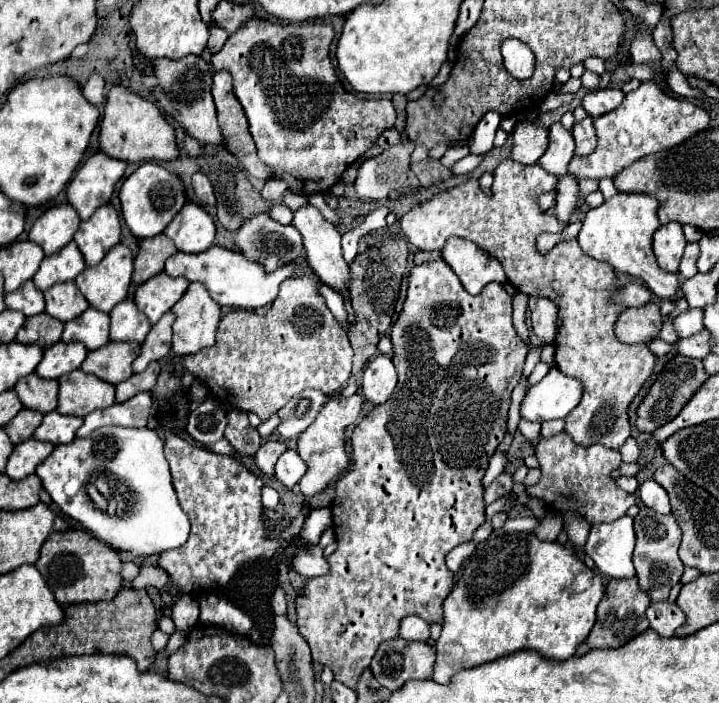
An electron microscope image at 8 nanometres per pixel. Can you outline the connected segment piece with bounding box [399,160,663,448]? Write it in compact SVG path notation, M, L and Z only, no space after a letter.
M505 160L505 168L499 166L495 170L493 196L485 196L479 190L477 180L467 180L415 206L409 214L401 216L399 226L417 250L441 252L451 236L471 240L483 252L501 262L507 280L521 294L541 296L555 302L559 308L559 330L555 336L557 368L563 374L575 376L583 382L583 398L579 406L567 414L565 432L571 434L581 446L603 444L607 448L621 448L631 436L627 416L629 404L645 386L655 368L655 356L645 344L659 336L663 316L659 306L653 302L627 310L625 306L611 302L621 288L617 284L615 270L607 262L591 260L585 252L581 252L577 238L557 242L557 246L547 254L537 252L535 240L541 232L561 234L567 228L567 224L561 224L553 214L541 212L537 204L537 198L549 190L555 190L555 184L557 178L543 174L539 164L523 166L519 162Z

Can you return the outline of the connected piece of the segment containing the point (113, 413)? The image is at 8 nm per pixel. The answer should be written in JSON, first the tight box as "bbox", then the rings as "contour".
{"bbox":[77,392,151,436],"contour":[[[139,392],[135,398],[123,402],[123,404],[113,404],[105,410],[91,412],[85,416],[83,426],[77,430],[77,436],[89,436],[93,430],[101,426],[147,426],[147,418],[151,412],[151,394],[149,392]]]}

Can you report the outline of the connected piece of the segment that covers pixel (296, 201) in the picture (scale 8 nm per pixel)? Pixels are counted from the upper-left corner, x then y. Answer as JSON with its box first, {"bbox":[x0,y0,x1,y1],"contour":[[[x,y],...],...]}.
{"bbox":[283,190,307,210],"contour":[[[287,190],[287,192],[283,194],[283,204],[285,204],[285,206],[289,206],[291,210],[297,210],[299,206],[307,204],[307,196],[303,196],[303,194],[295,194],[295,192]]]}

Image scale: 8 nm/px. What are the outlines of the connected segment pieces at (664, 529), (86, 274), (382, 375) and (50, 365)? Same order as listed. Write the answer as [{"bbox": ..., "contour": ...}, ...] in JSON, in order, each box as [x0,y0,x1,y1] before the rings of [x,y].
[{"bbox":[633,508,683,600],"contour":[[[641,508],[639,516],[635,518],[635,532],[637,532],[637,544],[633,552],[633,564],[637,570],[639,586],[651,596],[651,600],[667,600],[669,590],[673,584],[679,582],[683,574],[683,562],[677,556],[677,548],[681,542],[681,528],[677,526],[675,518],[655,514],[655,510]]]},{"bbox":[75,244,133,312],"contour":[[[117,244],[107,252],[103,262],[85,268],[75,284],[87,302],[101,310],[111,312],[111,308],[127,298],[133,272],[133,254],[127,246]]]},{"bbox":[361,354,397,406],"contour":[[[377,354],[363,372],[363,384],[361,384],[363,396],[375,406],[385,404],[391,398],[395,384],[397,384],[397,372],[391,362],[391,356]]]},{"bbox":[37,342,87,378],"contour":[[[57,342],[43,352],[43,360],[37,366],[37,374],[41,378],[61,378],[77,368],[81,368],[83,360],[87,358],[87,348],[81,342]]]}]

